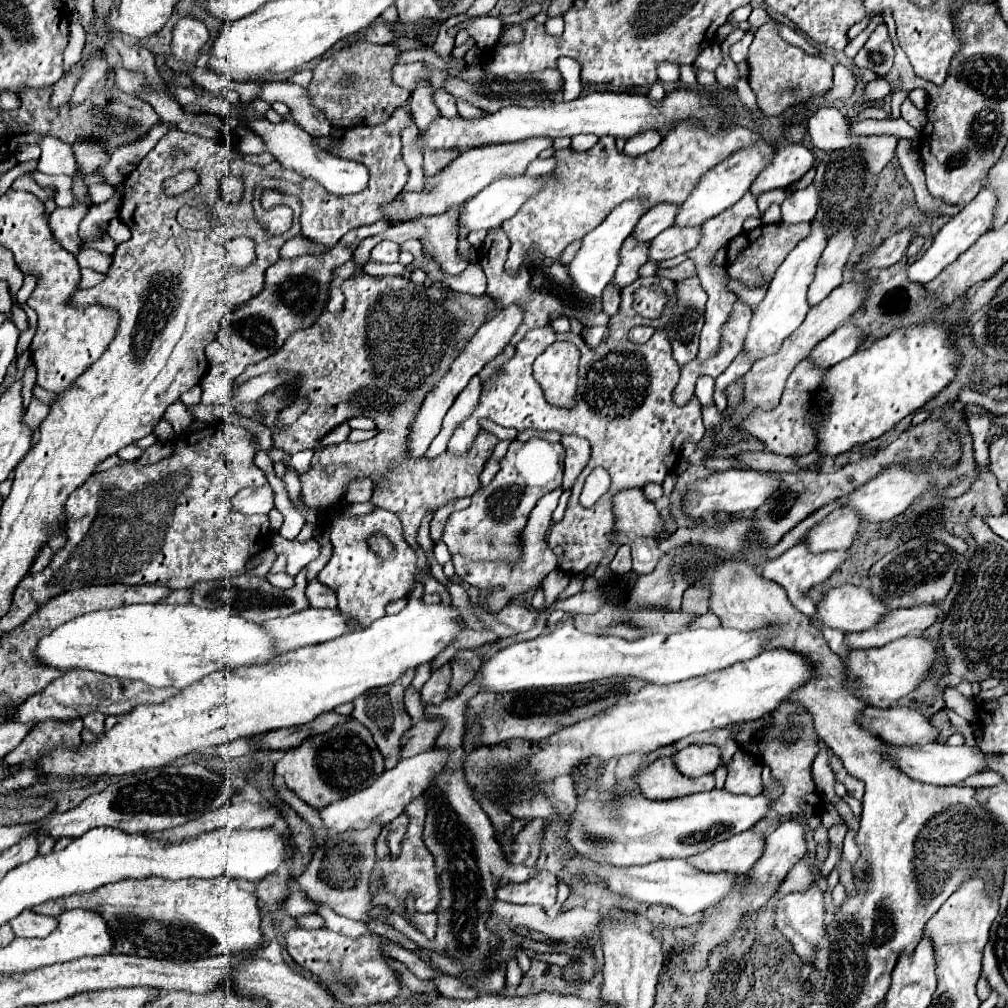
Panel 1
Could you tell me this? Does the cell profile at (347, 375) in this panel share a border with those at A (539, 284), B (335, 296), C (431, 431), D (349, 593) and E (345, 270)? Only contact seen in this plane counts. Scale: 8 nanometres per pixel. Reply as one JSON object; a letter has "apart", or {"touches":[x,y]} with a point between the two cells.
{"A":{"touches":[492,296]},"B":{"touches":[343,301]},"C":{"touches":[457,357]},"D":{"touches":[401,526]},"E":{"touches":[352,276]}}

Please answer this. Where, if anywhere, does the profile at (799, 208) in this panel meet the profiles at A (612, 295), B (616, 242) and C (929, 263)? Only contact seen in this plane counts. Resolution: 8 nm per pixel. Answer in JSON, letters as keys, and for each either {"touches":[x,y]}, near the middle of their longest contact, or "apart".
{"A":"apart","B":"apart","C":"apart"}

